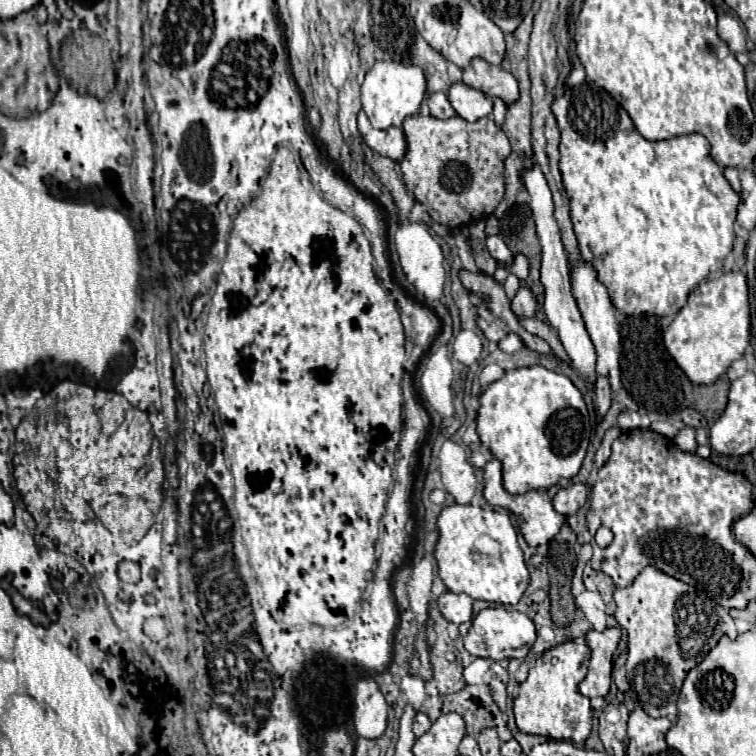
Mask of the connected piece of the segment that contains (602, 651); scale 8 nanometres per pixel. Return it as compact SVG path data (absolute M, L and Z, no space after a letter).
M607 628L605 632L591 630L587 632L587 644L591 648L589 672L585 680L579 684L579 692L587 698L607 696L611 686L611 670L613 670L613 654L617 652L621 640L619 628Z

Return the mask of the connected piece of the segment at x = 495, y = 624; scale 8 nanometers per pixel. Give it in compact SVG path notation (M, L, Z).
M491 606L481 610L465 636L465 650L471 656L487 658L487 660L513 660L513 658L525 658L535 642L535 626L533 622L521 614L519 610L507 610L503 606Z

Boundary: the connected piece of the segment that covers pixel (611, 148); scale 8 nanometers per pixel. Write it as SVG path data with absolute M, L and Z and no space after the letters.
M591 80L575 88L565 88L563 96L553 100L553 114L561 132L559 170L569 196L581 256L595 266L617 310L655 316L679 312L689 292L723 268L735 240L733 226L741 198L729 188L723 168L711 158L709 140L701 134L659 142L645 140L613 96Z

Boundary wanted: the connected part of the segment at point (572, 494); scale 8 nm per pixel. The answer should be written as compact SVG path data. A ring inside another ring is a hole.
M571 484L563 490L559 490L553 498L553 506L557 512L565 514L565 516L571 516L575 514L581 506L585 506L587 502L587 486L585 484Z

